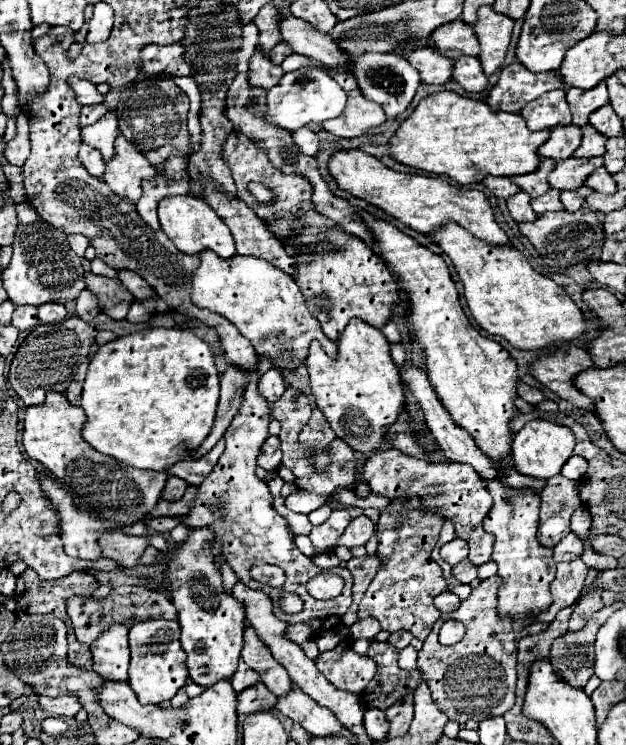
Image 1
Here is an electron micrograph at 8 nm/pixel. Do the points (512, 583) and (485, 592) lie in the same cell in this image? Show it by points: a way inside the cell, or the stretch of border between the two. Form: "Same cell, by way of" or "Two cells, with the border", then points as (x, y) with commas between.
Two cells, with the border (497, 575), (501, 576), (502, 578), (502, 584), (499, 588), (498, 593), (498, 611), (500, 612), (501, 616), (508, 616), (509, 618), (513, 619)

